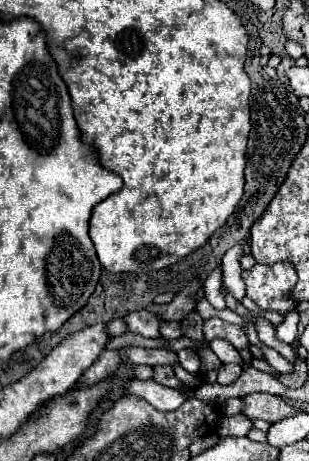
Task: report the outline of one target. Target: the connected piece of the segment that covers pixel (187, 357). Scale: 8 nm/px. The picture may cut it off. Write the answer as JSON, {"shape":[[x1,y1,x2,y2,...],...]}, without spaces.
{"shape":[[188,348,180,350,178,352,178,360,180,360,182,368,186,368,192,374,198,374,198,370,200,370,200,358,198,358,198,354,194,350,188,350]]}

